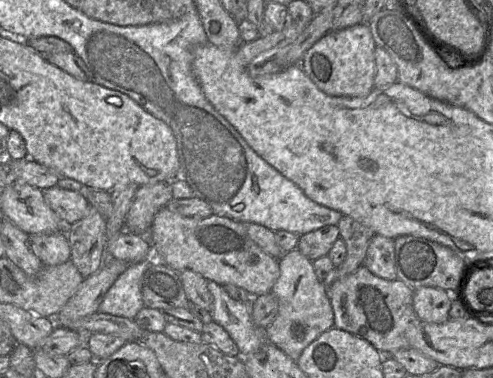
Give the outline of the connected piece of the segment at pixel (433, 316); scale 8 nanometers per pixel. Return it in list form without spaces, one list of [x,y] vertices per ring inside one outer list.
[[[421,287],[413,292],[413,309],[418,319],[429,323],[443,323],[449,319],[449,310],[455,293],[441,288]]]

